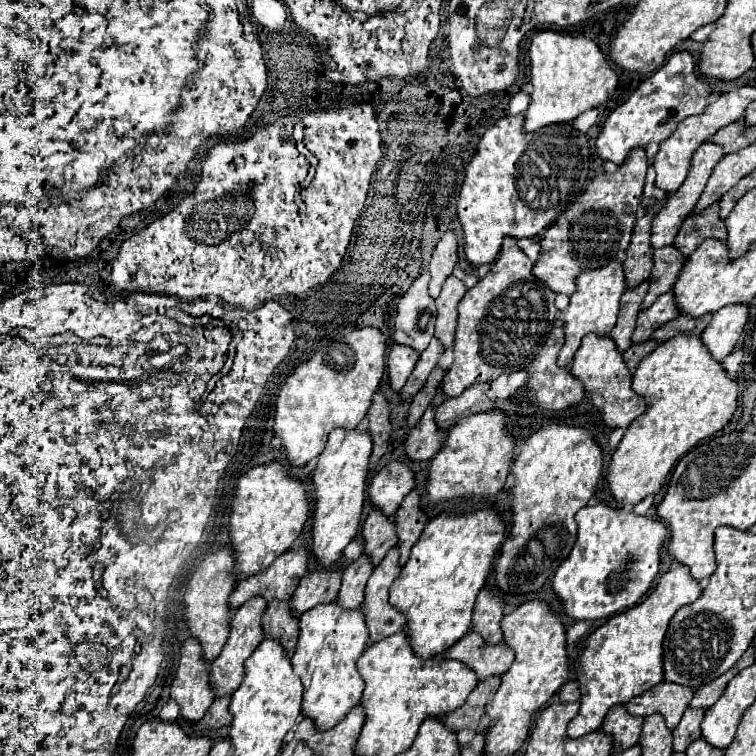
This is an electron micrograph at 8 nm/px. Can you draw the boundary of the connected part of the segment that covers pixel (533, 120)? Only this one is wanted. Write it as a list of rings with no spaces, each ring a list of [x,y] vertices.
[[[540,31],[530,45],[530,81],[534,85],[532,89],[532,103],[526,109],[526,131],[536,131],[550,123],[562,123],[572,121],[580,113],[588,111],[590,107],[602,105],[606,99],[610,99],[618,87],[618,73],[608,65],[606,55],[602,49],[584,35],[570,35],[560,31]]]

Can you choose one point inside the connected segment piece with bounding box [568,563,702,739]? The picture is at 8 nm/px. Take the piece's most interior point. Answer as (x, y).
(623, 658)

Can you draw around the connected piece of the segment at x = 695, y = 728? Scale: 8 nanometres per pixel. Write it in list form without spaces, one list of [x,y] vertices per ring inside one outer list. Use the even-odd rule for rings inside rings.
[[[686,709],[682,721],[672,731],[674,735],[674,751],[686,751],[686,747],[700,737],[700,723],[704,717],[704,709]]]

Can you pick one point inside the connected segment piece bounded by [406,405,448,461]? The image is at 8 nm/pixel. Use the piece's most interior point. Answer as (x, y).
(425, 440)

